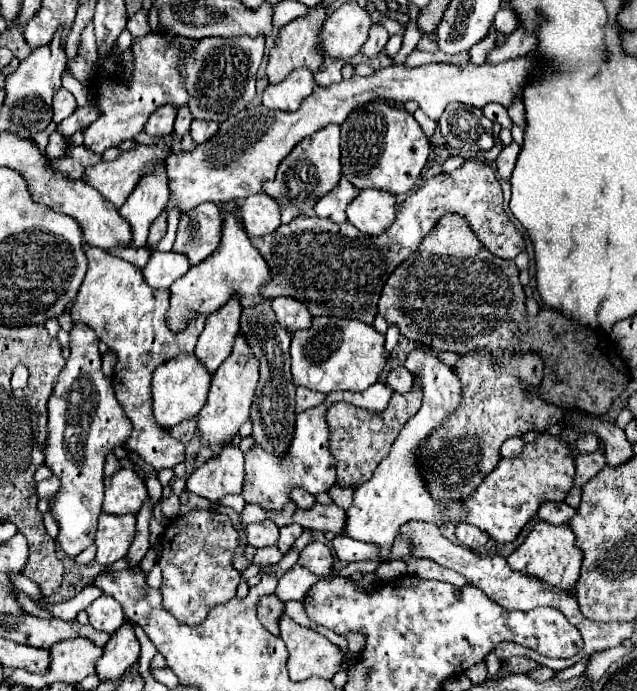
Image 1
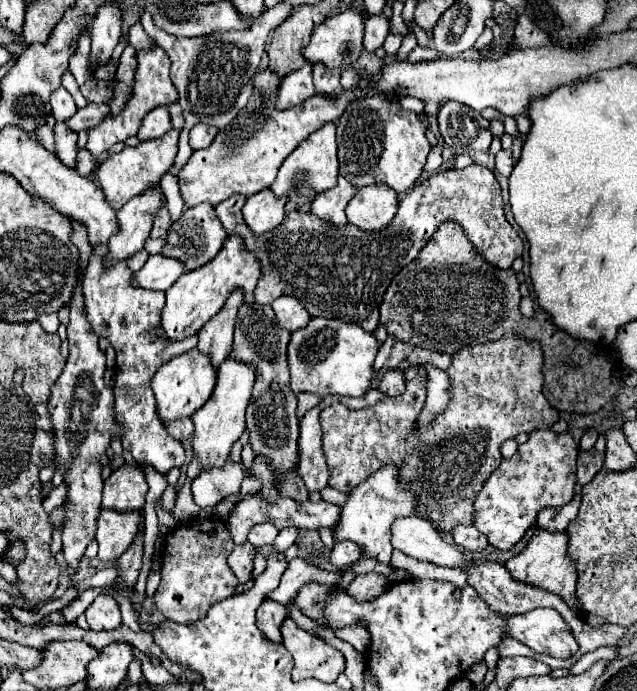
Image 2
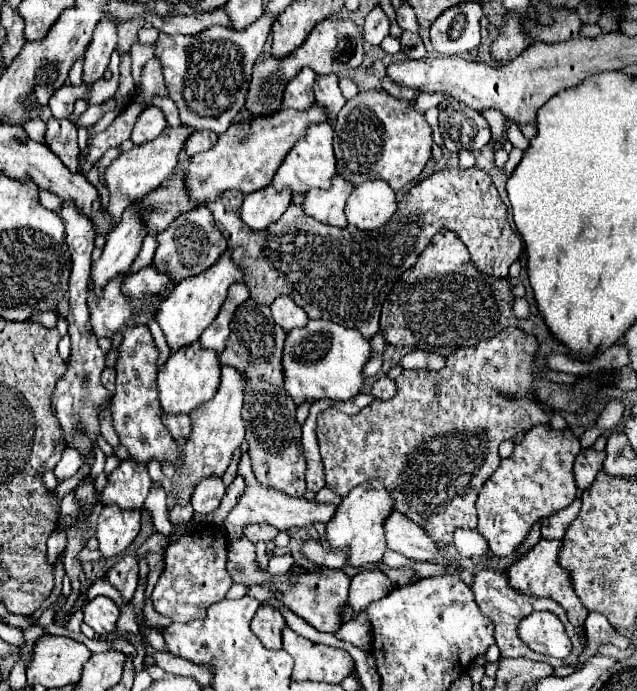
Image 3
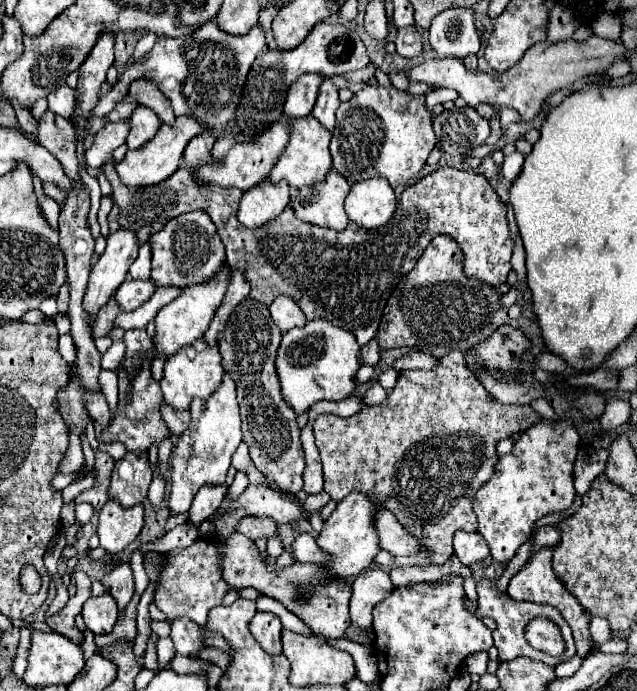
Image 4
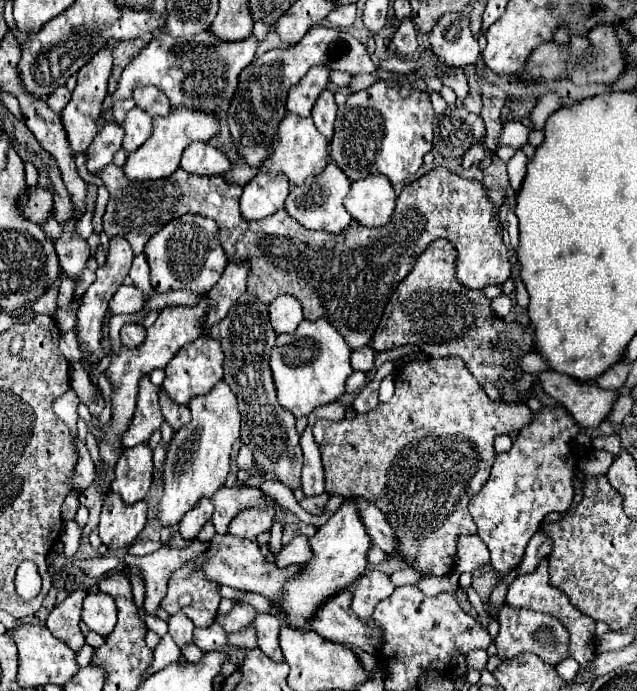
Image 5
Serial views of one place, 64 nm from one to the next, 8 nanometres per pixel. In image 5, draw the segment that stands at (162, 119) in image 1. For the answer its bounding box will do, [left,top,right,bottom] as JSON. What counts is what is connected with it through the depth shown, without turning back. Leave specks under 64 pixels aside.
[122,108,152,152]

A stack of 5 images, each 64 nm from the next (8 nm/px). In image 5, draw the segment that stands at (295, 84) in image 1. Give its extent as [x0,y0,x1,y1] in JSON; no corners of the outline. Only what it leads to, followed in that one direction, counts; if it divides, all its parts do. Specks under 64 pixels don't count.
[286,66,328,116]

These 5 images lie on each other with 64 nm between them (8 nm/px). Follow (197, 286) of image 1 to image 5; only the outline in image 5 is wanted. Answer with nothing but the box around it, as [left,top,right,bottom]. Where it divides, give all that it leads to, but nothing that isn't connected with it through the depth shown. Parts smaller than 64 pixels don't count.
[100,294,210,492]

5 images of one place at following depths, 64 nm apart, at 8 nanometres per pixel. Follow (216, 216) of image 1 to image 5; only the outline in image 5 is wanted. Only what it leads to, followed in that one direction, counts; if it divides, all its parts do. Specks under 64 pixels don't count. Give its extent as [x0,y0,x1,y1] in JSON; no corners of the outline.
[144,214,228,292]

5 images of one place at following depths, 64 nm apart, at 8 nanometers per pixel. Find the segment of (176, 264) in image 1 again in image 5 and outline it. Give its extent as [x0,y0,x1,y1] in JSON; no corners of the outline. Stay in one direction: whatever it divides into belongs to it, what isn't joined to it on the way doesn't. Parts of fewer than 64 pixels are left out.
[110,284,144,314]

